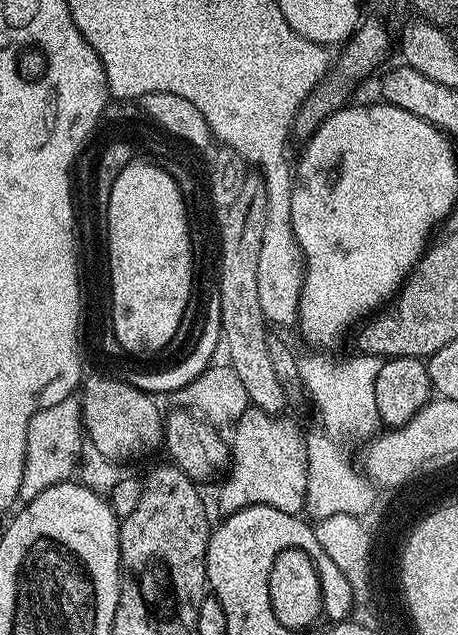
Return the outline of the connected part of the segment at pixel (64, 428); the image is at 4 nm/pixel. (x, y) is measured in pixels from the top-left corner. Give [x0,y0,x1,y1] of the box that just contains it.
[16,397,85,504]

